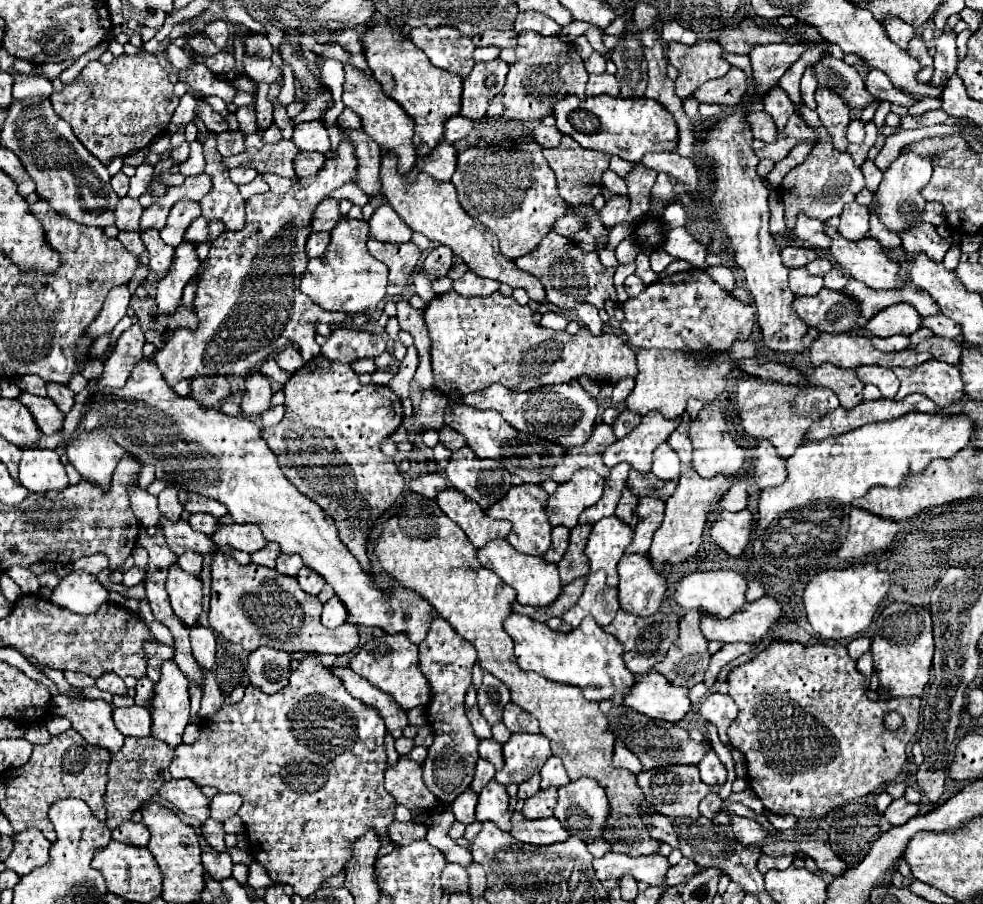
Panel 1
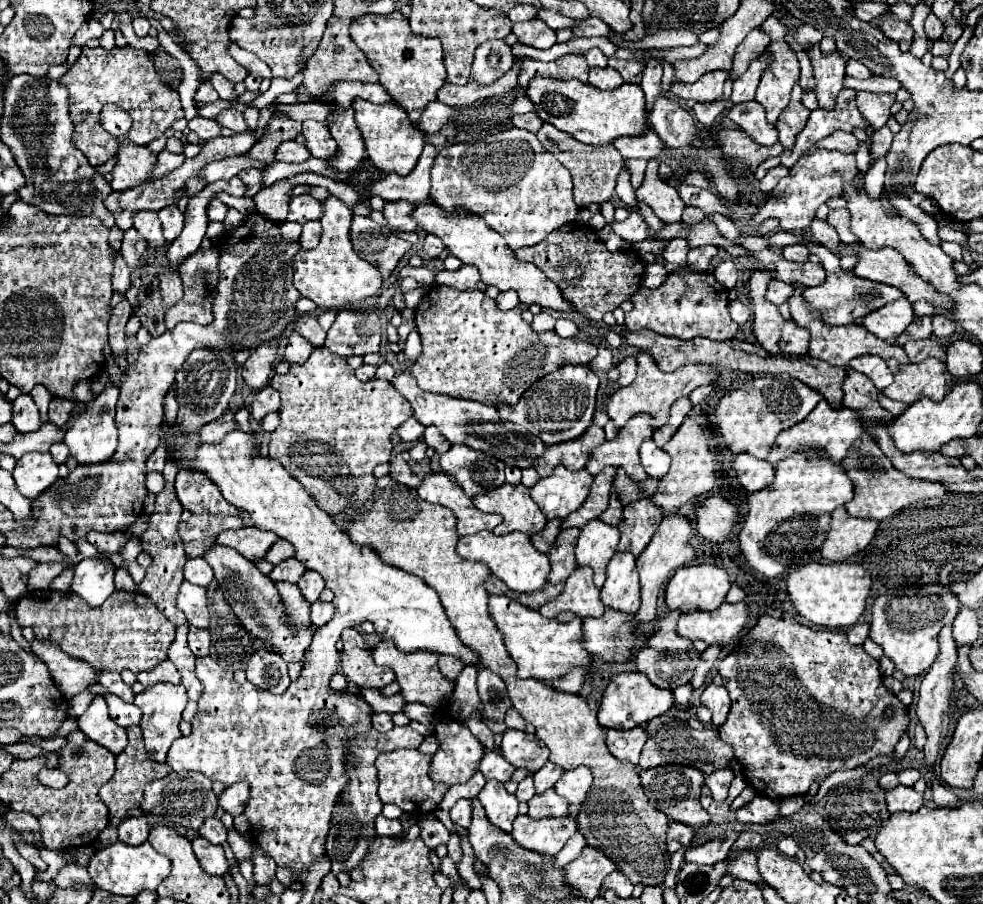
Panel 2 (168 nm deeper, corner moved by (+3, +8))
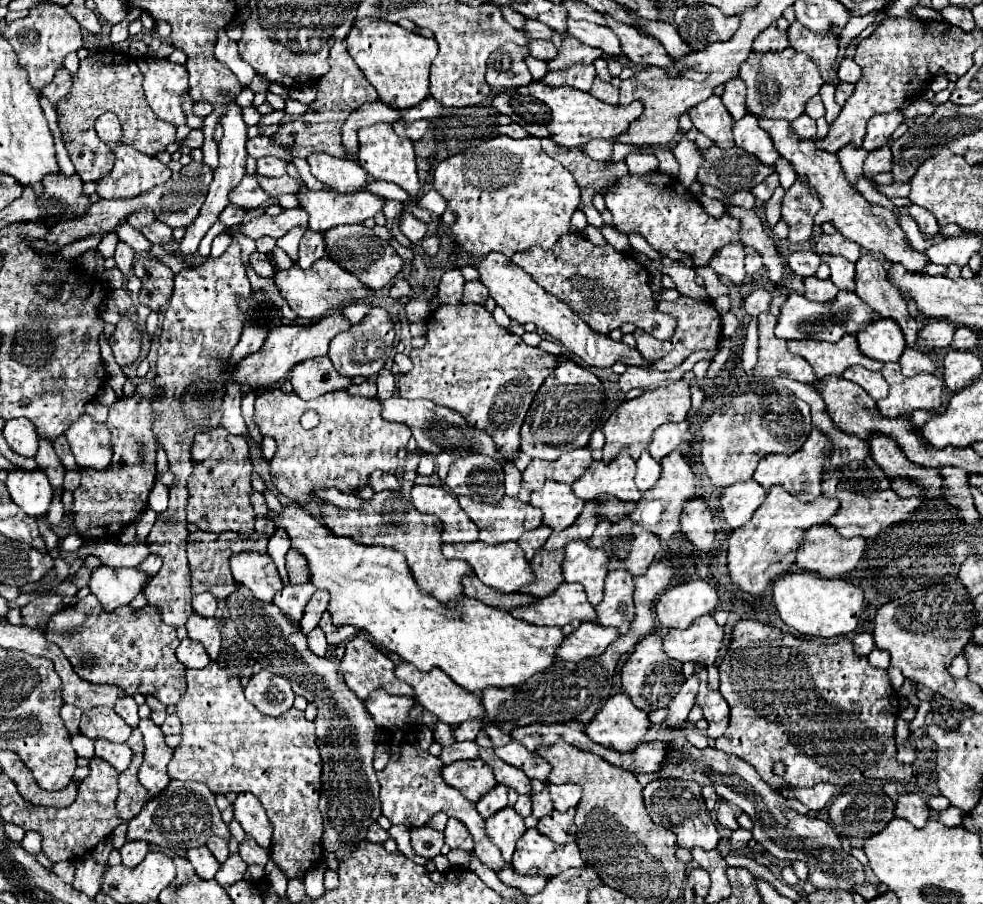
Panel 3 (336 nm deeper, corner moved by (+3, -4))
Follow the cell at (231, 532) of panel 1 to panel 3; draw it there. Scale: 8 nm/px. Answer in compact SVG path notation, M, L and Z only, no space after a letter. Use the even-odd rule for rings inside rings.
M239 553L231 557L231 571L235 581L245 585L253 597L271 603L273 595L283 587L273 559L265 553Z

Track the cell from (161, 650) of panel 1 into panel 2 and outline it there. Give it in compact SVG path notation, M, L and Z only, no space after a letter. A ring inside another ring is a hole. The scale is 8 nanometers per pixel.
M165 659L165 661L161 661L159 665L155 665L153 669L137 673L137 681L147 687L147 685L153 685L153 683L159 683L159 681L173 681L173 683L179 683L181 677L179 677L175 665L173 665L169 659Z

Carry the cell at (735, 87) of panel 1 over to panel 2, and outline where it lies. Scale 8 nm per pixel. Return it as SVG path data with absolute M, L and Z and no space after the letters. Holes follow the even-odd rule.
M753 29L745 39L743 43L737 47L735 51L735 57L733 57L733 67L729 71L729 79L735 81L741 73L745 73L745 69L749 67L749 63L771 43L769 35L763 33L761 29Z

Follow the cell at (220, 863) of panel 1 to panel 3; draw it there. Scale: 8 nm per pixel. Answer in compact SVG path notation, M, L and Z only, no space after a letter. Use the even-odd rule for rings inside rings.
M195 847L195 849L189 849L187 851L187 859L191 861L191 865L195 867L197 875L203 877L203 879L213 879L217 869L219 869L219 863L217 859L209 853L207 847Z

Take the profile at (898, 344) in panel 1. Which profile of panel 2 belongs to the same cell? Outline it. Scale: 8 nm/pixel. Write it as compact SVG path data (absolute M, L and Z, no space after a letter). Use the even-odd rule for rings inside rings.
M915 317L913 323L897 337L897 345L905 345L905 341L927 339L931 337L931 317Z

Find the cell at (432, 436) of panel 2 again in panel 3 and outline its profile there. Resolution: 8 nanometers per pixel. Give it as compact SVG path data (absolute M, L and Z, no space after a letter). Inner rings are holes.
M439 453L437 455L437 475L439 475L441 481L447 477L447 469L451 465L451 461L453 461L453 457L449 453Z

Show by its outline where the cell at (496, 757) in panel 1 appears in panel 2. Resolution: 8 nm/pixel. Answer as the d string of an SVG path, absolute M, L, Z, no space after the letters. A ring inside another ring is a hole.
M489 751L485 753L485 757L479 763L479 771L485 775L485 779L497 779L497 781L507 781L511 777L511 773L515 771L515 767L505 761L505 757L497 751Z

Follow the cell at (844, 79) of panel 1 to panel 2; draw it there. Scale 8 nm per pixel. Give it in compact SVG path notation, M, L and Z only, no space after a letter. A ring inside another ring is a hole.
M857 91L857 109L865 115L865 119L875 127L883 127L891 117L889 107L895 103L895 95L891 93L869 93Z

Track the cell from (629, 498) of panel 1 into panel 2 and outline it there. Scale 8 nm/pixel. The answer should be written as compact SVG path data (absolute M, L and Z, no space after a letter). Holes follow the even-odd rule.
M613 493L611 495L611 503L609 503L609 507L601 513L601 521L605 521L605 523L609 523L609 525L619 525L619 521L621 521L621 513L623 513L623 505L621 505L621 501L619 501L619 497Z

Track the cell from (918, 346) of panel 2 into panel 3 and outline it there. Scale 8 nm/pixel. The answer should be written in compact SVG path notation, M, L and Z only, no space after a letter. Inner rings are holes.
M907 347L903 351L899 365L901 365L901 373L905 377L913 377L913 375L917 375L921 371L927 371L927 373L933 373L935 371L935 365L929 359L929 355L925 355L925 353L917 351L917 349L911 349L911 347Z

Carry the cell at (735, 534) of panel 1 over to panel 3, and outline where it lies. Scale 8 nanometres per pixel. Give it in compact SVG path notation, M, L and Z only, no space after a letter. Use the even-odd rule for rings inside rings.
M687 501L681 511L681 533L701 551L709 551L713 547L713 513L703 501Z

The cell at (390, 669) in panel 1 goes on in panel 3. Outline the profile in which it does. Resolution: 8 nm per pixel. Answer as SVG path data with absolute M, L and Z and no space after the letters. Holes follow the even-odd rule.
M401 661L401 663L397 665L397 669L395 669L395 675L397 675L401 681L409 683L409 685L415 689L415 693L417 693L417 695L415 695L415 701L417 701L423 709L431 711L435 717L439 717L439 721L443 721L443 723L447 723L447 725L451 725L451 727L457 727L457 725L461 725L461 723L467 721L467 719L481 719L481 721L483 721L483 717L485 717L485 707L483 707L483 703L481 703L481 697L475 695L475 693L471 693L471 691L467 691L467 689L463 689L463 687L459 687L459 685L457 685L455 681L451 681L451 677L449 677L447 673L443 673L441 669L431 669L431 671L423 673L423 671L419 671L415 665Z

